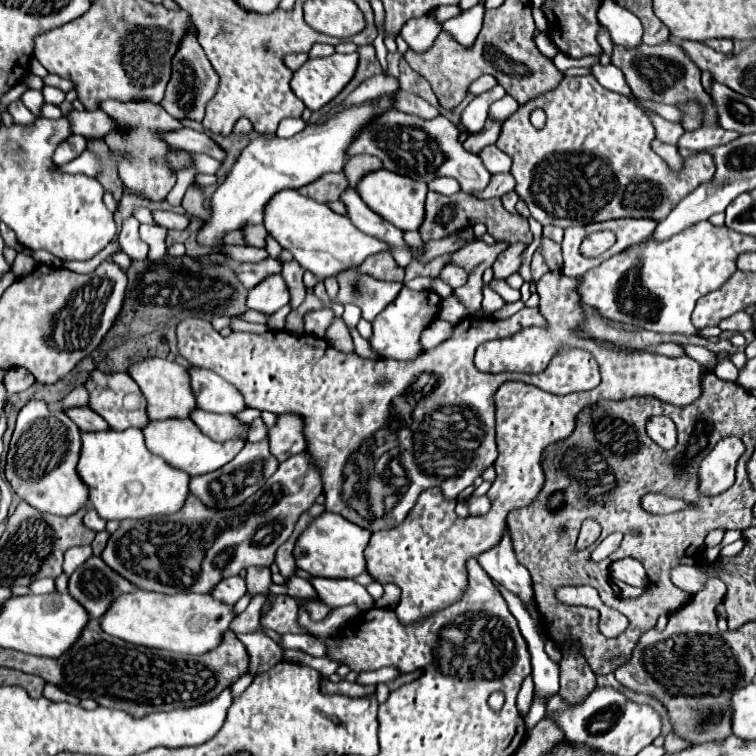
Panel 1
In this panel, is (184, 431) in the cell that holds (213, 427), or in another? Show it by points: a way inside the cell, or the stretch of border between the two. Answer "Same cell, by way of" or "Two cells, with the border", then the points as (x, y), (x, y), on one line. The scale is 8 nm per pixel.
Two cells, with the border (189, 419), (196, 424), (200, 432), (203, 432), (208, 438), (216, 442), (225, 442), (235, 437), (241, 437), (246, 440)

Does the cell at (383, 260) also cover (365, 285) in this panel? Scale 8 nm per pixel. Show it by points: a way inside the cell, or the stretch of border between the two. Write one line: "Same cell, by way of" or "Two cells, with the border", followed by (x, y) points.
Two cells, with the border (357, 268), (361, 273), (373, 276), (376, 280), (399, 282), (400, 284), (403, 284)

